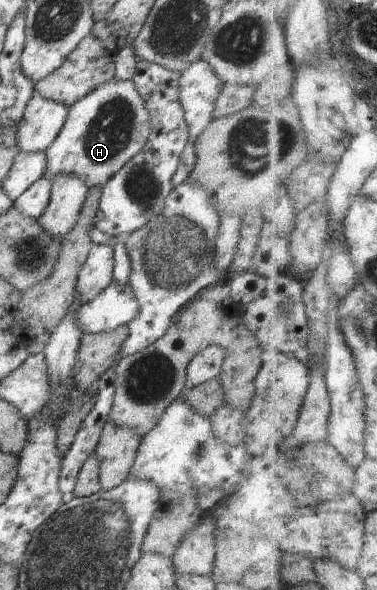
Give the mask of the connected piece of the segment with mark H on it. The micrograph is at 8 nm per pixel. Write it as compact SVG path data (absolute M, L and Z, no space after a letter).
M108 80L70 106L56 140L45 150L43 176L74 174L91 189L103 186L136 154L144 150L150 134L150 115L133 81Z

